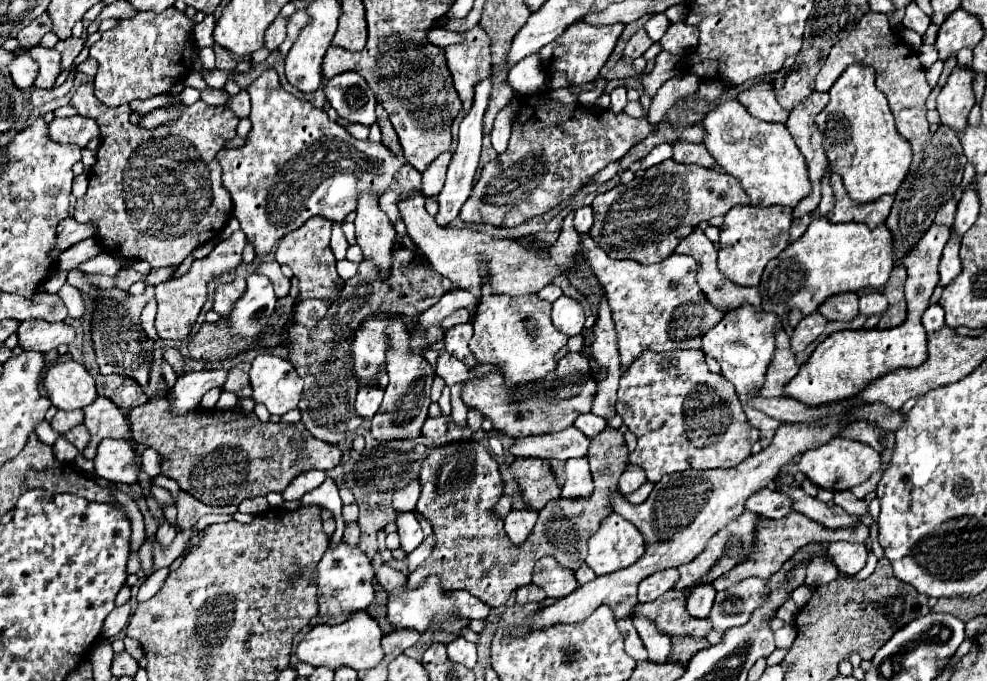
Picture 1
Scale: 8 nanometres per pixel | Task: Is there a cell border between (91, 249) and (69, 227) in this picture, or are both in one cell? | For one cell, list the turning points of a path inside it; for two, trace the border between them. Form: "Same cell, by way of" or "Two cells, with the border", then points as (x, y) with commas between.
Two cells, with the border (55, 258), (65, 252), (67, 248), (71, 248), (71, 246), (81, 242), (81, 240), (95, 237)

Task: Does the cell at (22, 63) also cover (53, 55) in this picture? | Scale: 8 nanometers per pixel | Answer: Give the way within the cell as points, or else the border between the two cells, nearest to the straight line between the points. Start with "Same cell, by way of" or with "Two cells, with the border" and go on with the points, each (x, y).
Two cells, with the border (28, 52), (29, 56), (31, 56), (31, 58), (33, 58), (35, 62), (38, 62), (40, 66), (39, 73), (38, 75), (36, 75), (34, 85)

